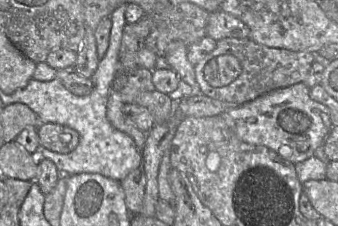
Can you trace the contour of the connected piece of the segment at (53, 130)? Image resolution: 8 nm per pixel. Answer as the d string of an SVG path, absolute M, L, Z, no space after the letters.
M40 123L37 127L40 146L60 154L73 151L78 145L78 133L56 123Z

